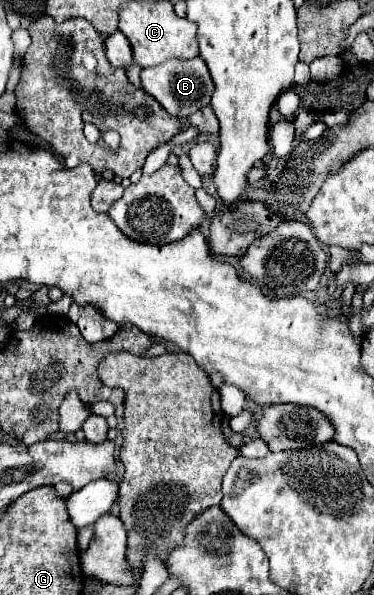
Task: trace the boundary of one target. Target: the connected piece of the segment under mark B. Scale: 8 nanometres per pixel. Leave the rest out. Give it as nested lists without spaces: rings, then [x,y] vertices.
[[[200,56],[192,58],[190,62],[164,62],[162,66],[156,66],[150,70],[144,68],[140,78],[142,78],[142,88],[150,92],[152,98],[156,98],[158,104],[168,114],[178,116],[178,118],[188,118],[190,114],[194,114],[194,110],[208,106],[212,100],[212,92],[214,92],[210,72]]]

